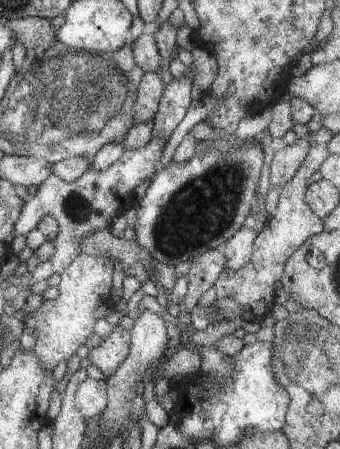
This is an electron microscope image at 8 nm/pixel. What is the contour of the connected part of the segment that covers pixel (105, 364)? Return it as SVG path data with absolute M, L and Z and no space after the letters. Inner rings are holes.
M117 325L106 340L90 349L88 357L105 375L113 375L127 359L131 341L132 332Z

